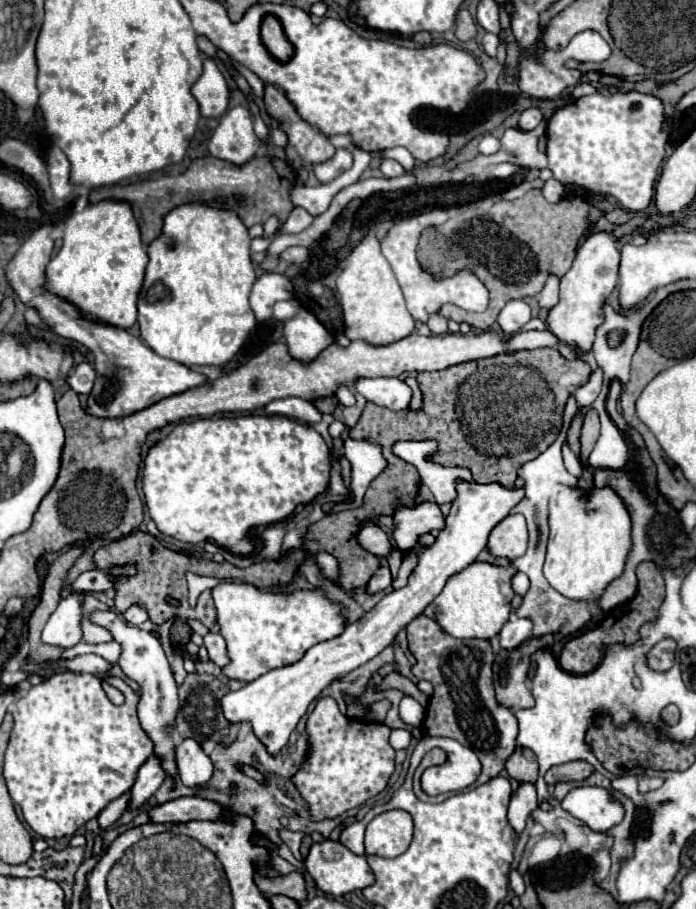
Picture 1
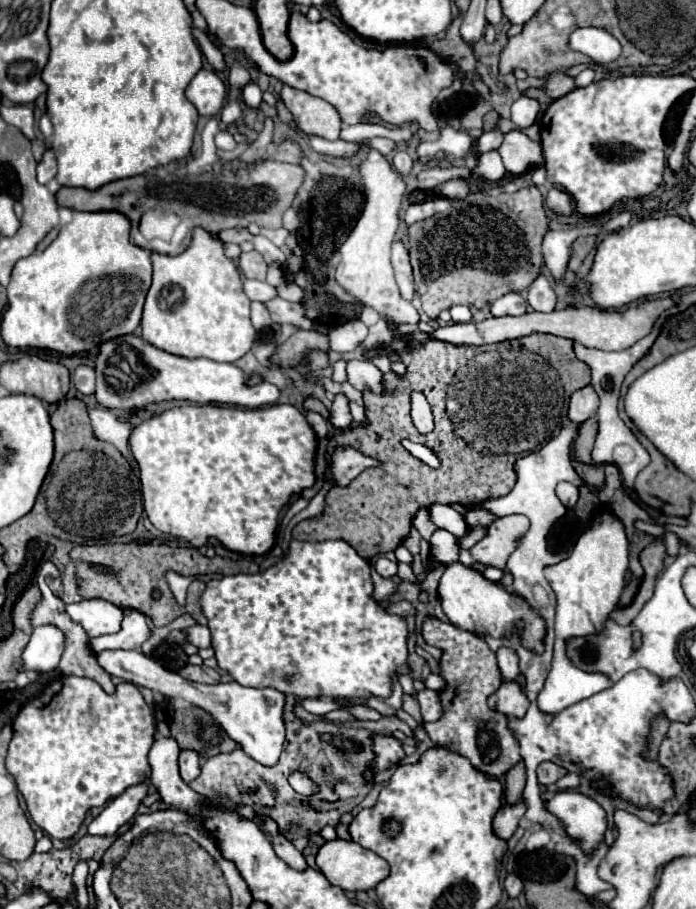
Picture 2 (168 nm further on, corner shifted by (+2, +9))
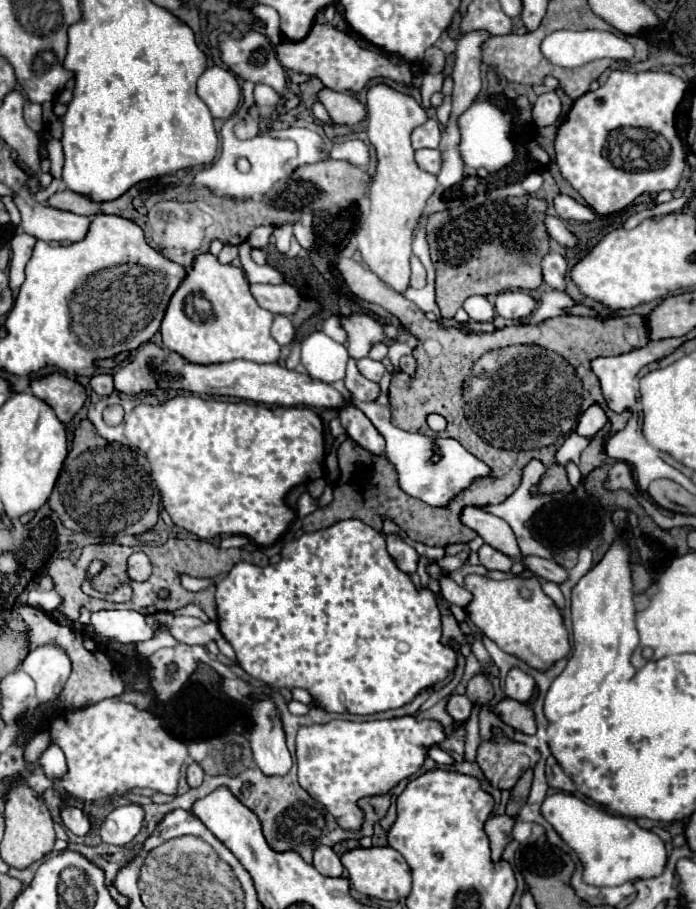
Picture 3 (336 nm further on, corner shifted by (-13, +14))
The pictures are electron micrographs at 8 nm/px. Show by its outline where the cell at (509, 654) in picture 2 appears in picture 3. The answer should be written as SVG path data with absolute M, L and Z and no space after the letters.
M512 669L506 677L506 687L504 687L504 695L508 699L520 701L520 703L528 703L528 699L532 697L534 691L534 679L530 675L526 675L520 669Z

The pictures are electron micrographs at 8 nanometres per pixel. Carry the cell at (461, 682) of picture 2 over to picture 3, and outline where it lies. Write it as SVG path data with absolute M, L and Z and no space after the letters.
M498 733L496 741L480 745L476 763L480 765L490 785L504 791L512 789L526 769L536 767L538 759L540 753L536 753L536 749L514 743Z

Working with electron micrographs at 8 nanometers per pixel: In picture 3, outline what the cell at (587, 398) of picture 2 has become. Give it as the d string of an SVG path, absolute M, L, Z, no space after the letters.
M592 405L588 411L582 413L576 433L582 437L594 437L606 425L606 421L608 421L608 417L606 417L604 409L600 405Z

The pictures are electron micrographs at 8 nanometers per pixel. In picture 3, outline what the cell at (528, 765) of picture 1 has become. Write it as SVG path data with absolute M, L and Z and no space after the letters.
M528 769L520 779L518 783L514 785L512 789L512 799L516 799L520 805L526 801L528 793L530 793L530 785L532 785L532 769Z

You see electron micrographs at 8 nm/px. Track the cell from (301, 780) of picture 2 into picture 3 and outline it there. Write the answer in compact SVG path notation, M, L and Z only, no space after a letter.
M416 717L384 721L334 719L324 725L308 725L296 735L298 783L336 817L344 831L360 831L364 809L358 801L388 795L402 779L414 775L424 765L430 747L446 739L448 735L438 721L418 721Z

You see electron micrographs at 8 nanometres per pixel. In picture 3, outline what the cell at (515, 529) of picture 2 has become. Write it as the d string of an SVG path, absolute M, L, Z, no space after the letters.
M486 543L478 549L478 557L480 557L480 565L484 565L486 569L510 571L510 567L512 567L512 559L510 557L506 557L504 553L496 551L494 547L490 547Z

